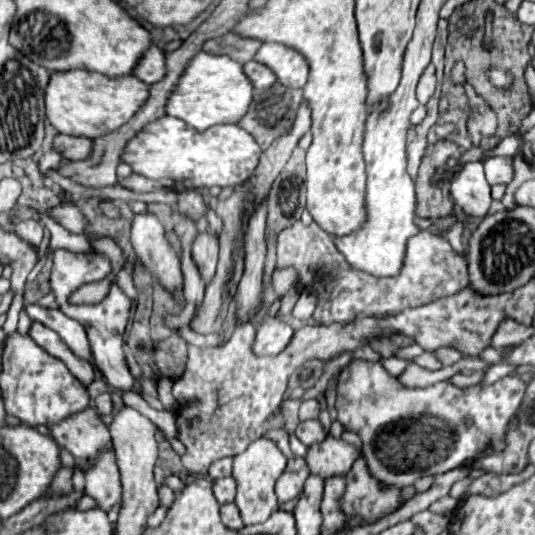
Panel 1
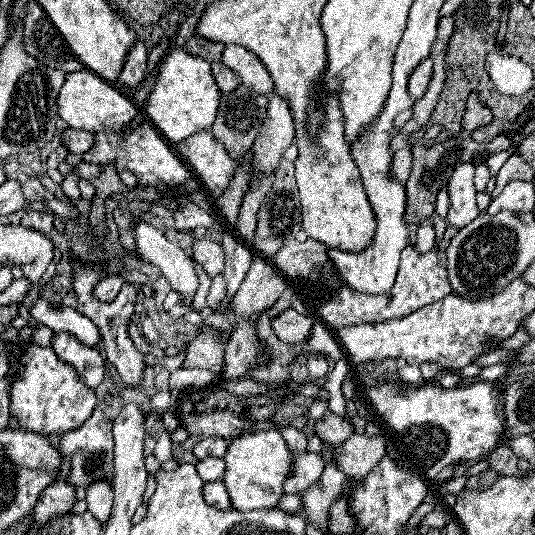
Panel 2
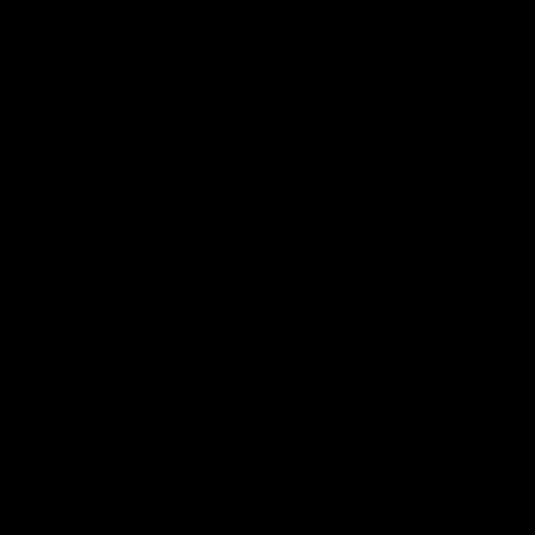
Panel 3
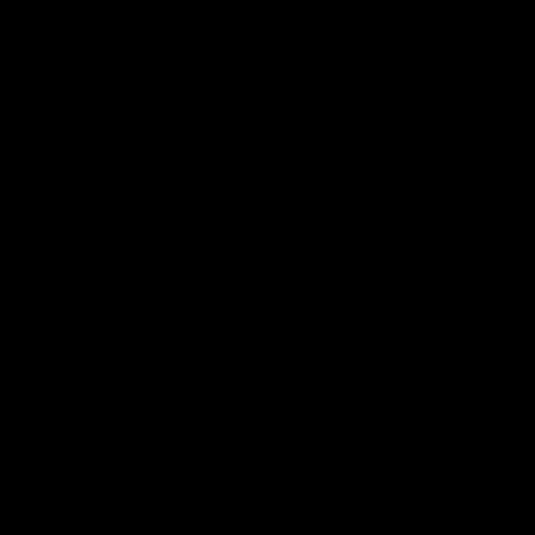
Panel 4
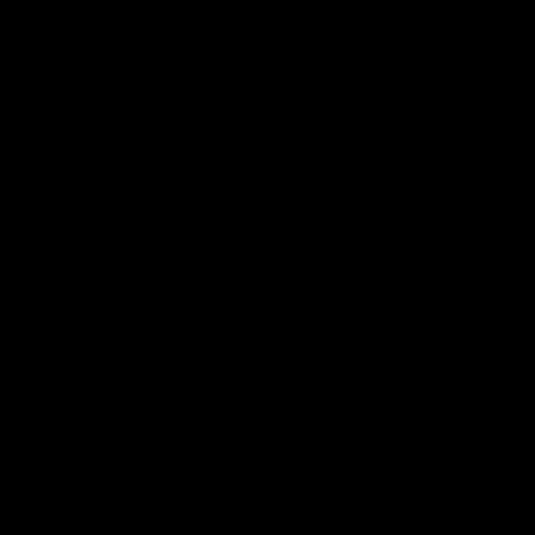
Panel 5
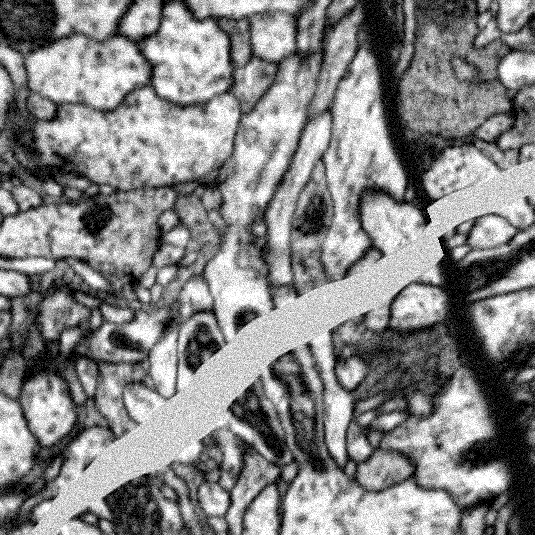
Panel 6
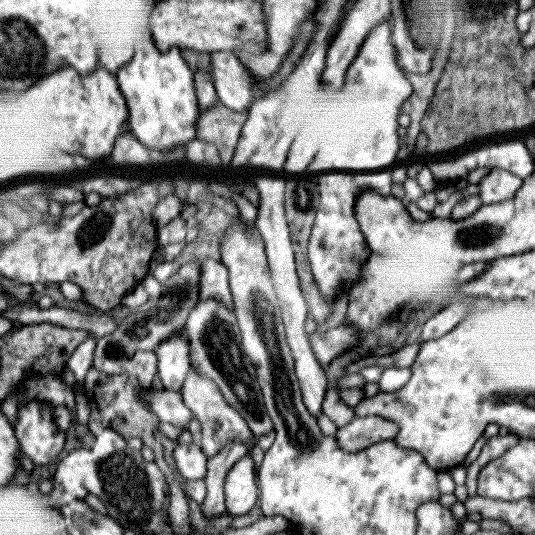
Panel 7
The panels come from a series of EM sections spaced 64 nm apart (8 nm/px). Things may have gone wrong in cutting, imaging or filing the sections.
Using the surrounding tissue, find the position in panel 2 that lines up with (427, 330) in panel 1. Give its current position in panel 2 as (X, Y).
(408, 342)

